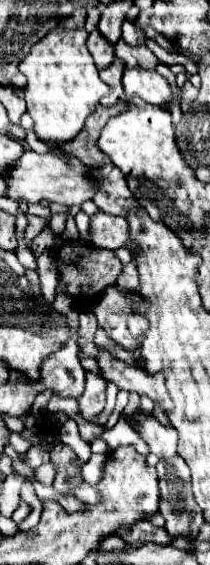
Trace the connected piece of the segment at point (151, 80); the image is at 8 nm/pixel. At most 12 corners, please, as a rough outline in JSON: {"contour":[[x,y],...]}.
{"contour":[[126,69],[126,97],[164,107],[172,89],[162,75]]}

